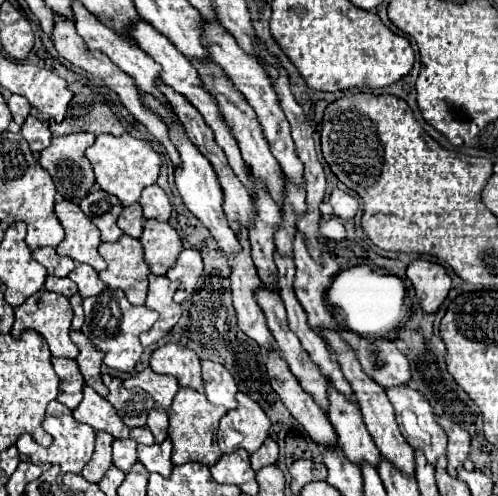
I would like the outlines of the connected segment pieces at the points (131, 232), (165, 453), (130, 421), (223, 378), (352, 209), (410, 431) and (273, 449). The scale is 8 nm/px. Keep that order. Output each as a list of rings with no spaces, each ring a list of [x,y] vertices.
[[[136,202],[136,204],[128,206],[128,208],[124,208],[120,218],[118,218],[118,226],[122,228],[124,234],[128,234],[132,238],[140,238],[142,236],[142,228],[144,228],[142,206]]]
[[[166,438],[162,444],[138,446],[138,460],[146,466],[148,472],[158,472],[164,478],[168,478],[174,468],[170,460],[170,452],[172,452],[172,442],[170,438]]]
[[[104,374],[102,380],[110,390],[106,400],[116,408],[116,412],[124,420],[124,424],[130,428],[144,426],[148,412],[154,408],[154,398],[140,388],[138,390],[126,390],[122,386],[122,380],[114,378],[110,374]]]
[[[202,360],[202,380],[204,380],[204,390],[206,396],[212,404],[216,406],[224,406],[228,410],[236,408],[236,380],[232,378],[232,374],[218,362],[212,360]]]
[[[332,190],[330,204],[334,208],[334,214],[342,220],[352,220],[358,212],[358,206],[360,206],[358,200],[352,194],[344,192],[344,190]]]
[[[410,386],[388,388],[386,396],[396,410],[400,432],[408,444],[414,450],[422,450],[430,464],[436,464],[440,456],[446,456],[448,436],[436,422],[430,402]]]
[[[268,438],[256,452],[250,454],[250,460],[252,460],[252,468],[256,472],[260,468],[264,468],[264,466],[276,464],[276,460],[278,460],[278,444],[272,438]]]

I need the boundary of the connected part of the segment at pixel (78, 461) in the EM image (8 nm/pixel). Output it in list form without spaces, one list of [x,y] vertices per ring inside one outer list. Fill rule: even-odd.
[[[52,400],[46,408],[46,416],[44,416],[44,422],[42,422],[44,430],[48,434],[52,434],[54,442],[44,448],[40,444],[36,444],[28,434],[22,434],[16,442],[16,448],[20,452],[20,458],[24,462],[32,462],[32,464],[60,464],[60,476],[64,476],[66,472],[74,472],[74,474],[80,474],[82,468],[90,462],[92,454],[94,454],[94,430],[88,426],[88,424],[80,424],[74,420],[72,416],[72,410],[66,408],[64,404]]]

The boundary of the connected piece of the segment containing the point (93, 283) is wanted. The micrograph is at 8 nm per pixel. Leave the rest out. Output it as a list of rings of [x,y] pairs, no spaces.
[[[78,264],[72,270],[72,274],[68,274],[68,278],[78,284],[78,292],[82,298],[94,296],[94,294],[100,294],[102,290],[106,290],[106,284],[98,278],[98,272],[88,264]]]

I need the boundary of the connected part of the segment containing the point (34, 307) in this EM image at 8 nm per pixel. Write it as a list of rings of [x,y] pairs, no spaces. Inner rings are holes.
[[[40,290],[36,296],[30,296],[22,306],[18,306],[14,310],[14,326],[12,326],[12,338],[20,338],[20,334],[24,330],[36,330],[40,332],[48,344],[50,344],[50,352],[52,356],[64,356],[64,358],[76,358],[78,356],[78,348],[74,346],[74,342],[70,340],[68,332],[70,332],[70,322],[72,322],[72,308],[66,296],[56,294],[56,292],[48,292],[48,290]]]

